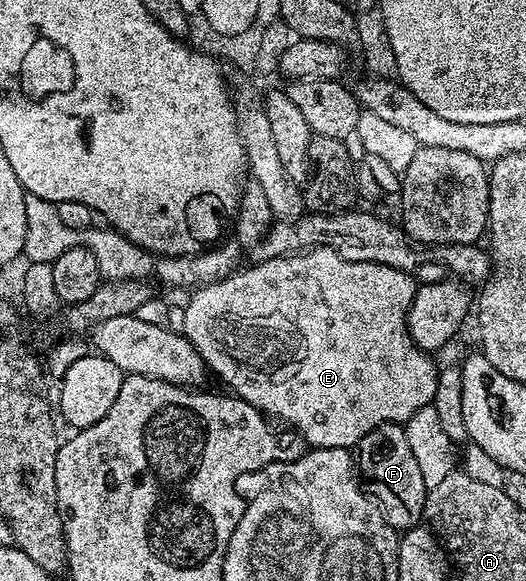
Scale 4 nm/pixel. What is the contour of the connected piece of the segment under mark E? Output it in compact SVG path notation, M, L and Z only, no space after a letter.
M319 246L316 248L310 248L304 252L298 252L295 254L284 254L281 258L272 258L266 262L253 262L249 264L249 267L244 270L244 268L238 269L236 272L232 272L226 278L221 278L215 282L209 282L205 285L200 285L192 291L193 294L189 298L189 303L184 303L185 315L183 316L183 328L185 339L189 342L195 344L195 348L199 352L202 359L205 361L206 367L210 371L213 370L230 386L232 393L236 397L242 398L247 404L251 404L255 409L261 411L262 414L268 416L270 419L276 420L281 424L288 424L296 433L300 434L302 439L310 447L316 448L322 446L323 448L343 448L344 450L349 450L350 448L356 447L359 440L363 440L363 436L367 436L367 432L371 432L379 424L384 422L395 422L398 424L404 424L409 421L411 416L415 416L415 412L419 412L419 408L430 405L432 403L433 397L435 396L435 388L437 387L437 371L439 369L438 363L433 363L428 353L421 350L414 342L413 338L409 334L409 309L413 303L413 298L417 295L418 283L415 281L413 275L404 274L402 270L396 270L391 268L387 264L375 264L374 262L352 262L347 260L343 256L339 256L337 251L327 247Z

